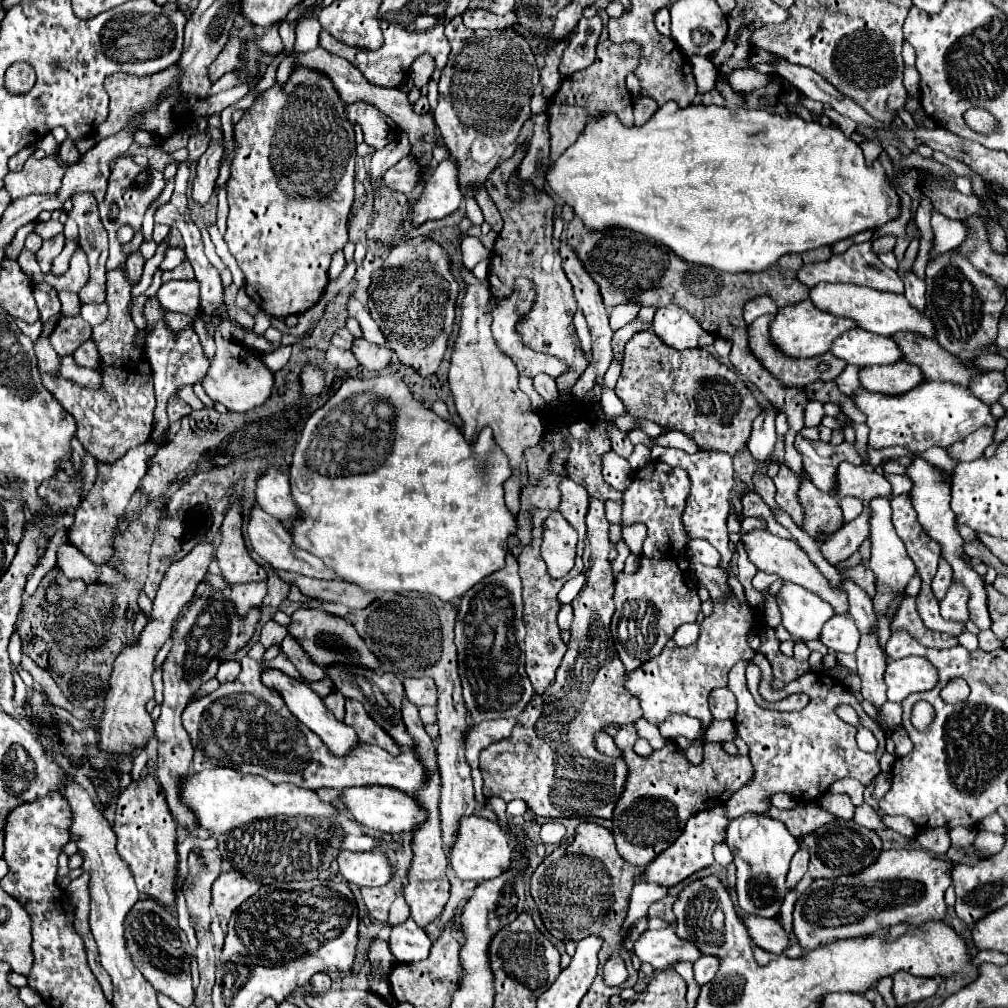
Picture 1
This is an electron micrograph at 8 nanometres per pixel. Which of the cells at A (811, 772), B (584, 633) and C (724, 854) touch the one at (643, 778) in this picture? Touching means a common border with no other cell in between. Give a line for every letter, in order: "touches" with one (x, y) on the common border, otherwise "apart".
A: touches (747, 783)
B: touches (624, 785)
C: apart

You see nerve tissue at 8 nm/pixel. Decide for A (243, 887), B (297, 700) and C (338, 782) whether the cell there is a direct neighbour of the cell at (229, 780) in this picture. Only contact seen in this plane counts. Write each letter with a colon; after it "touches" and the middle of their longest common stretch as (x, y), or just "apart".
A: touches (248, 877)
B: apart
C: touches (256, 774)

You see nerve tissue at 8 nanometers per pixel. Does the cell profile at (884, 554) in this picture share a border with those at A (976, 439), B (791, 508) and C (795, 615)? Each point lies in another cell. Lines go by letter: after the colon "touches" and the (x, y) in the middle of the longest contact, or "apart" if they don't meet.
A: apart
B: apart
C: apart

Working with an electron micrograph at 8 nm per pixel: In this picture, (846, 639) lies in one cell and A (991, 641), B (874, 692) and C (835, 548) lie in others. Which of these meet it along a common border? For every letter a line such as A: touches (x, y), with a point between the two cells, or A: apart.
A: apart
B: touches (858, 644)
C: apart

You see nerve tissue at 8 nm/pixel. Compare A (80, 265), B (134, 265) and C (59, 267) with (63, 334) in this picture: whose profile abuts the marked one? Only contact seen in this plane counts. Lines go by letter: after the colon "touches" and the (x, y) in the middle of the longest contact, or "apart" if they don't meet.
A: apart
B: apart
C: apart

